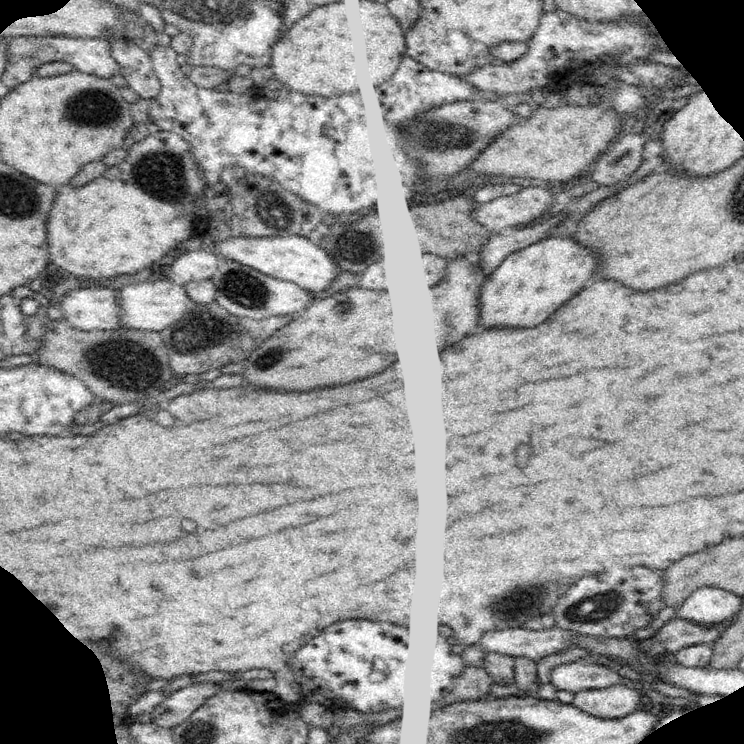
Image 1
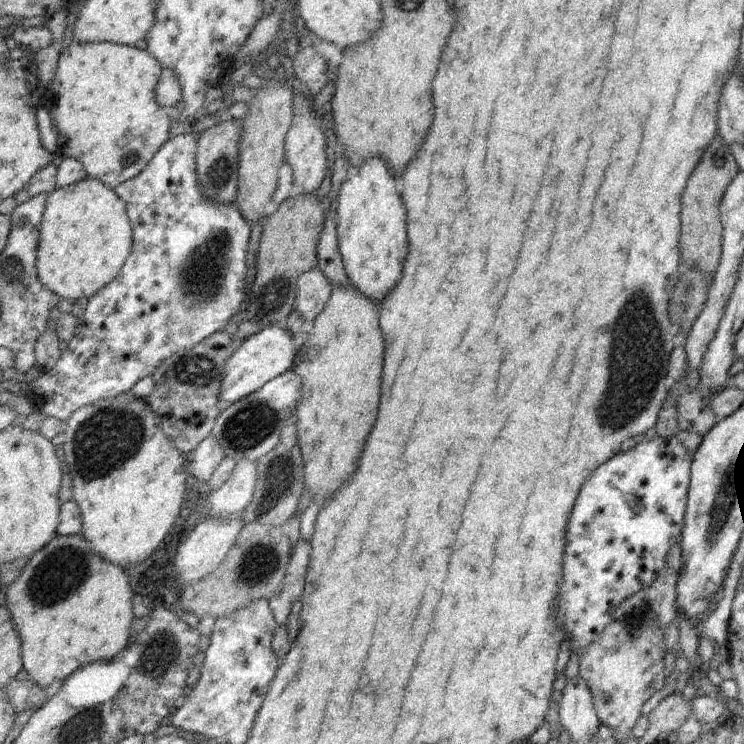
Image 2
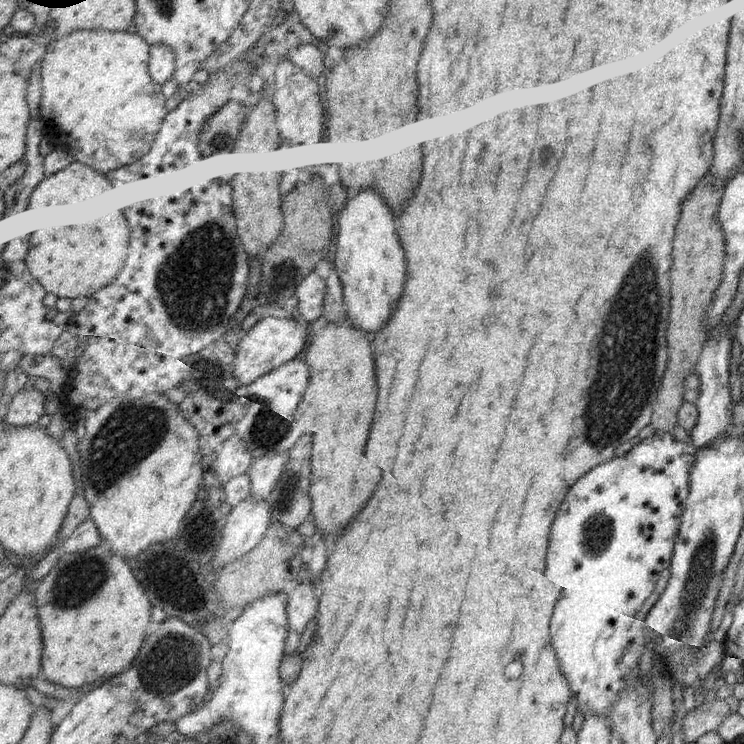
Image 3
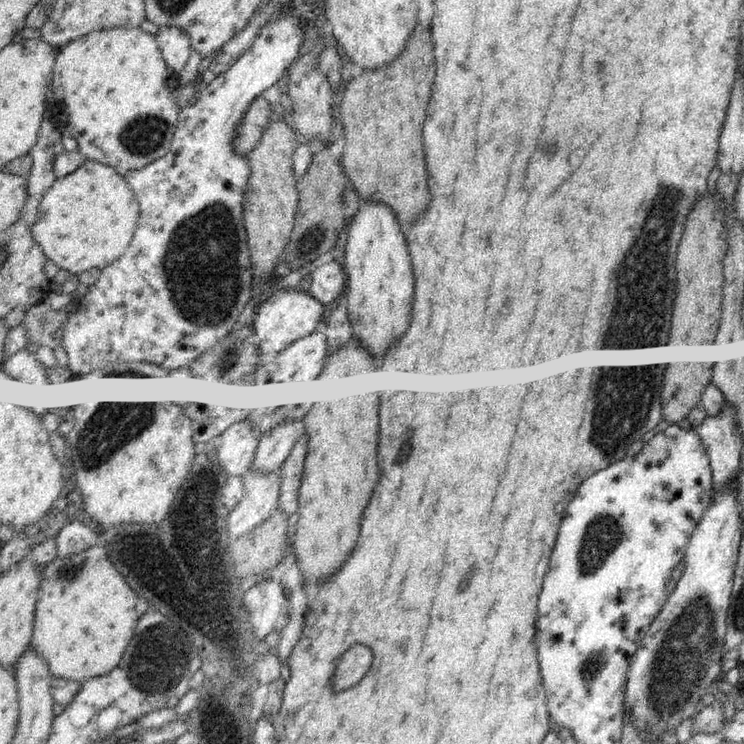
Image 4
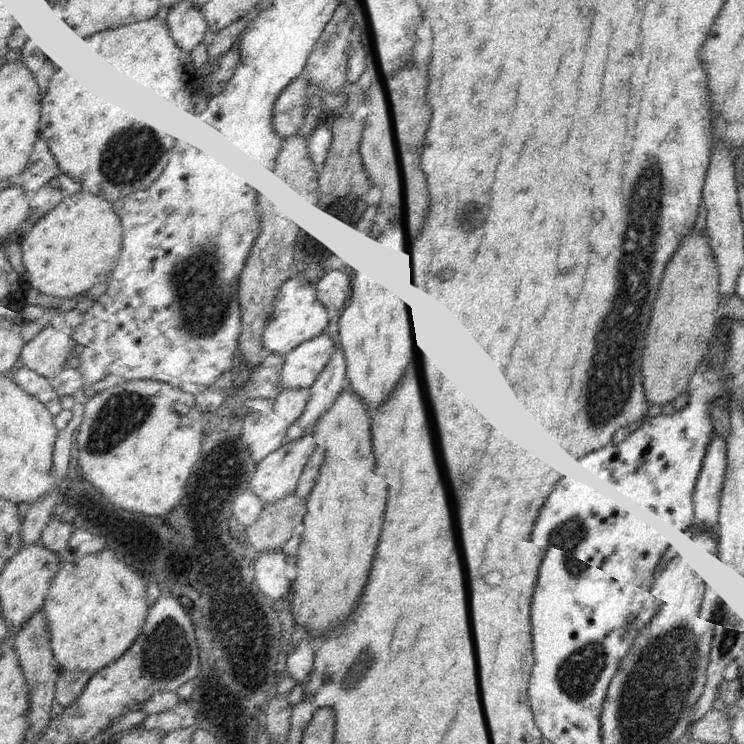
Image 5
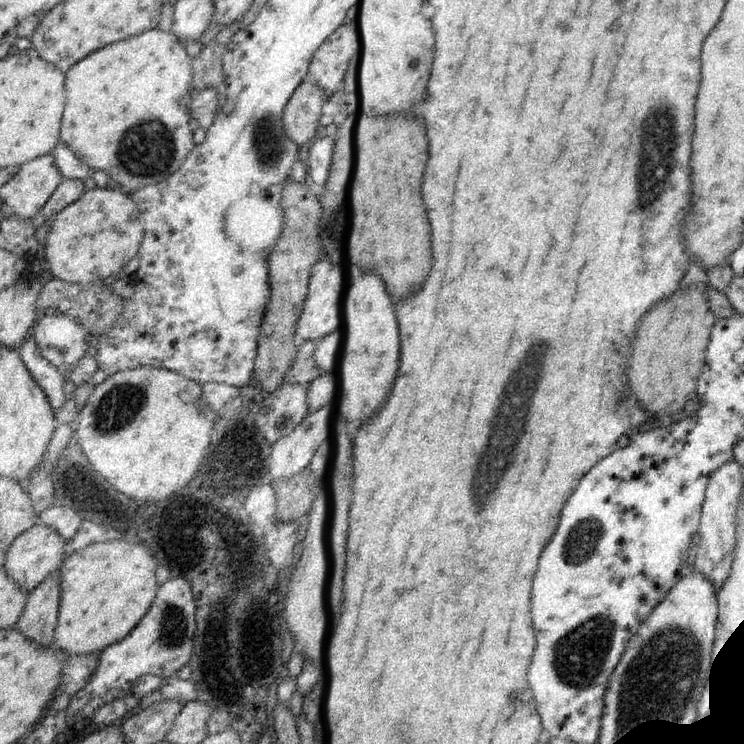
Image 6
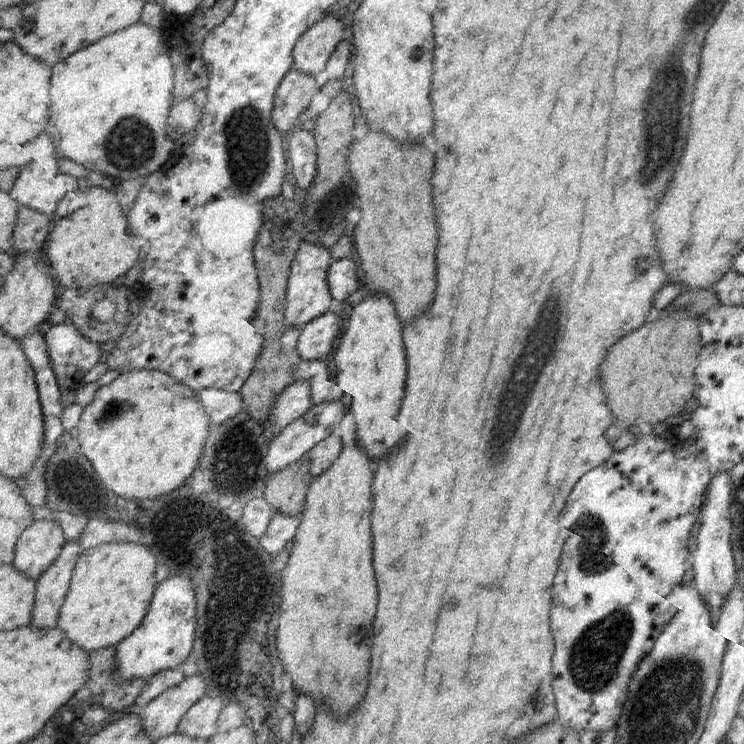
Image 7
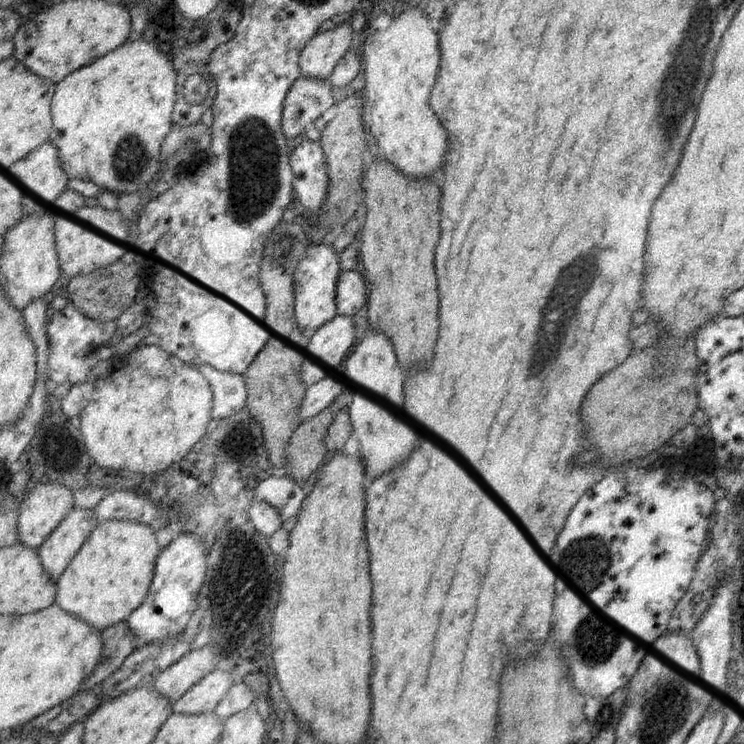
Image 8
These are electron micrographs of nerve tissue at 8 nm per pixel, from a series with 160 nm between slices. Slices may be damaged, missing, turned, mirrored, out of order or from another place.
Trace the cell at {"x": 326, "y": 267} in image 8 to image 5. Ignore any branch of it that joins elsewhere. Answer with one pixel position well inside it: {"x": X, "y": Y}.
{"x": 300, "y": 317}

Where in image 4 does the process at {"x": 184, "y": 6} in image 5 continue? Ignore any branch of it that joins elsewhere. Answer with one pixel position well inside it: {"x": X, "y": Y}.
{"x": 175, "y": 43}

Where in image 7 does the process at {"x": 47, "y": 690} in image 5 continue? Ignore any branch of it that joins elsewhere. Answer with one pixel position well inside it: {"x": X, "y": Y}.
{"x": 54, "y": 587}

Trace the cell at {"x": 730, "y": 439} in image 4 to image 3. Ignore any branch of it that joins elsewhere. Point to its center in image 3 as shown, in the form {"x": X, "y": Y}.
{"x": 713, "y": 406}

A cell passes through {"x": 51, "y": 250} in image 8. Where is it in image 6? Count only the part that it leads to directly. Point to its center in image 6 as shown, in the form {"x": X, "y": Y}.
{"x": 7, "y": 320}

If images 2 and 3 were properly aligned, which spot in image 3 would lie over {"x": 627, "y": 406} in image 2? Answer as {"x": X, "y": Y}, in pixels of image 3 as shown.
{"x": 620, "y": 411}

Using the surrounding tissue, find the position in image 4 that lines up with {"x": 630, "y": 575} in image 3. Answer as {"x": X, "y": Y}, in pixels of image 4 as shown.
{"x": 638, "y": 581}

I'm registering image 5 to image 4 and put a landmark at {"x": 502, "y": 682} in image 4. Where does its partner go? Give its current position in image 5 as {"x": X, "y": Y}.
{"x": 494, "y": 690}

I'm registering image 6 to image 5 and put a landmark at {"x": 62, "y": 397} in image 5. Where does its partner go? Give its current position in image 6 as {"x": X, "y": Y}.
{"x": 65, "y": 385}

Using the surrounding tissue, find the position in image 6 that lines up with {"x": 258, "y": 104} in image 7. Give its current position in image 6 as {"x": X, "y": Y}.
{"x": 279, "y": 110}

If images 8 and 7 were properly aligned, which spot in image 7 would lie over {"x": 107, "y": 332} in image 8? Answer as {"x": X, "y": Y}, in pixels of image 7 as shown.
{"x": 108, "y": 348}

